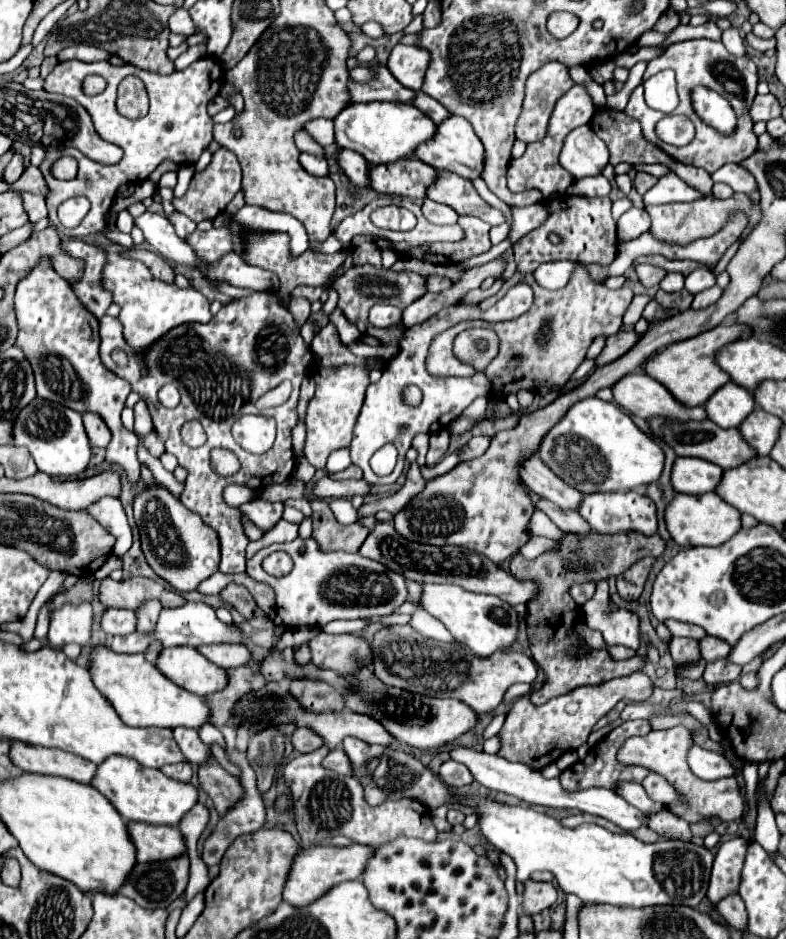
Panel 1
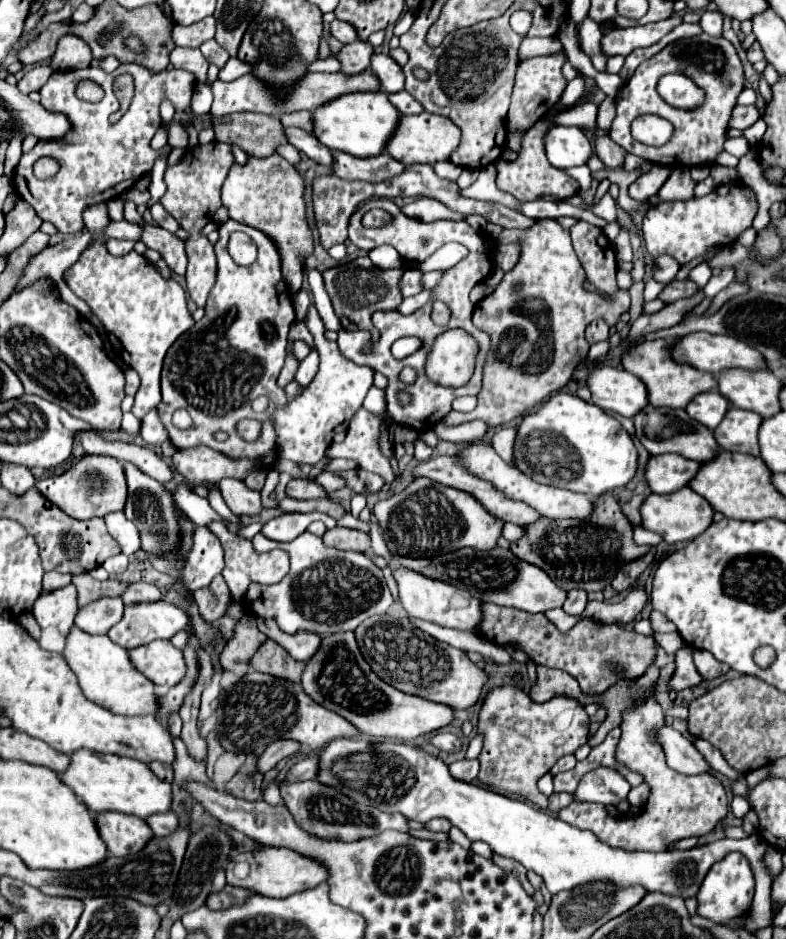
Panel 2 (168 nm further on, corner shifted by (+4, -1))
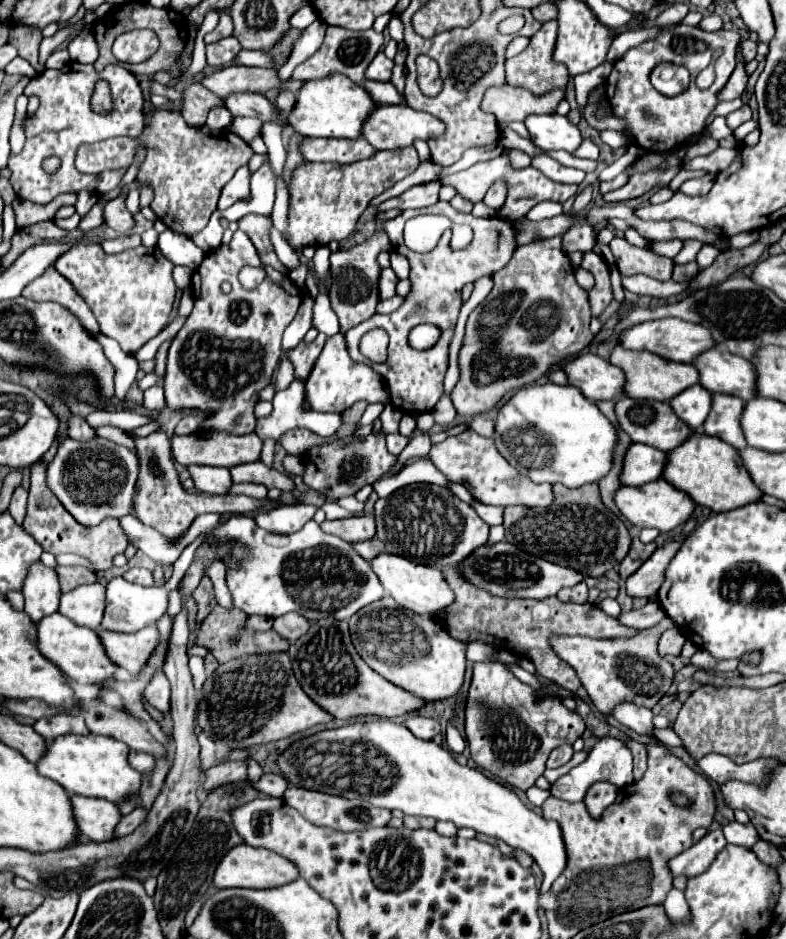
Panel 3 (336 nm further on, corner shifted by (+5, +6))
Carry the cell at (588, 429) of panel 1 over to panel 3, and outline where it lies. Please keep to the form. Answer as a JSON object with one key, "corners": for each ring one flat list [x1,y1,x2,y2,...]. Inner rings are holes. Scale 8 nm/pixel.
{"corners":[[553,382,547,384,531,384,527,388,517,390,517,394,499,410,495,436,497,450,501,456,517,468,517,472,529,476,533,482,561,482,567,488,579,488,589,482,599,482,613,468,613,454,619,442,617,428,601,414,601,410,587,400,573,386,557,386]]}

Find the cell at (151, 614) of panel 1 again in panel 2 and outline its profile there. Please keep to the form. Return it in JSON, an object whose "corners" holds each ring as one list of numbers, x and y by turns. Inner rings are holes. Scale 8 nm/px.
{"corners":[[136,581,130,583,128,589,122,595,124,603,142,603,142,601,158,601,162,599,162,593,156,585,152,583,144,583,144,581]]}

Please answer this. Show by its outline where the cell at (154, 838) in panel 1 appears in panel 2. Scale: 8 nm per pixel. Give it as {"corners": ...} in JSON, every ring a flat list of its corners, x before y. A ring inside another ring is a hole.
{"corners":[[104,811,98,813,94,821,108,853,116,857,136,855,148,843,148,839,152,839,152,831,146,827,146,821,134,815]]}

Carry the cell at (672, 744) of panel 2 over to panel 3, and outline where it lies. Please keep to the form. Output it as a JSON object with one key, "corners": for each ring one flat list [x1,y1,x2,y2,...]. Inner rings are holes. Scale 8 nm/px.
{"corners":[[619,704,613,712,613,718,617,722,621,722,623,726,631,728,637,734,649,736,651,740,657,740,657,736,653,734,655,724,653,724,653,712,649,708,639,708,635,704]]}

